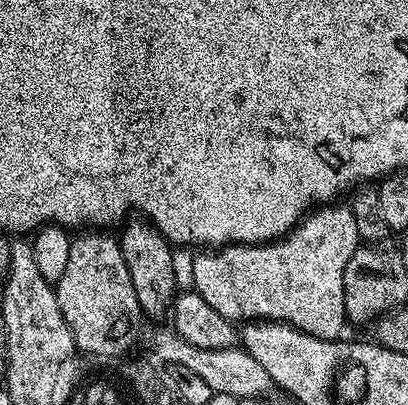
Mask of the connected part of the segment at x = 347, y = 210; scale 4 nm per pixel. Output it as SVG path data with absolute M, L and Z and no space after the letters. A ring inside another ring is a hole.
M323 205L312 210L278 241L200 250L196 254L199 256L191 263L190 286L198 295L205 297L209 309L217 309L217 313L226 319L287 323L306 335L338 340L343 327L348 326L343 288L345 265L349 265L349 257L353 257L353 253L361 246L361 240L350 206L335 206L339 205Z

